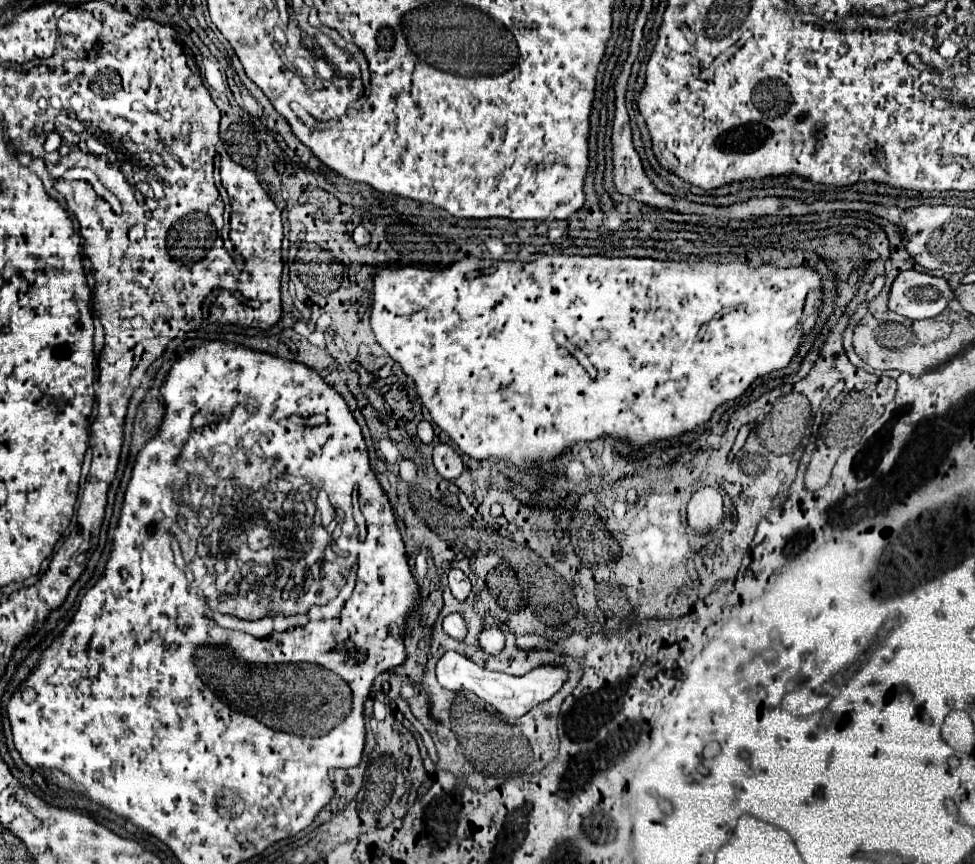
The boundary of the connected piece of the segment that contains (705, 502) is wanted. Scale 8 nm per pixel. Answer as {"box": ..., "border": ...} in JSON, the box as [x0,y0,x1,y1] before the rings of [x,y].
{"box":[688,488,724,534],"border":[[[700,488],[688,504],[688,514],[692,530],[700,534],[714,532],[724,520],[724,500],[720,492],[714,488]]]}

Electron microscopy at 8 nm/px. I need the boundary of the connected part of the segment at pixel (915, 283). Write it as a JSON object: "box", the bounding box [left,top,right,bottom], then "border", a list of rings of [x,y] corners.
{"box":[888,270,954,318],"border":[[[906,270],[892,284],[888,306],[906,318],[934,318],[954,300],[954,290],[946,278]]]}

